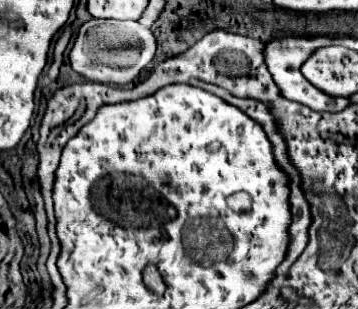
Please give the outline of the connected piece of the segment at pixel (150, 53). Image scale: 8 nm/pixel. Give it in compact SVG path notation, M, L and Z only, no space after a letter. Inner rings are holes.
M89 20L85 22L73 42L69 52L71 68L91 82L103 84L127 84L153 60L155 56L155 36L149 28L135 22L121 20Z

